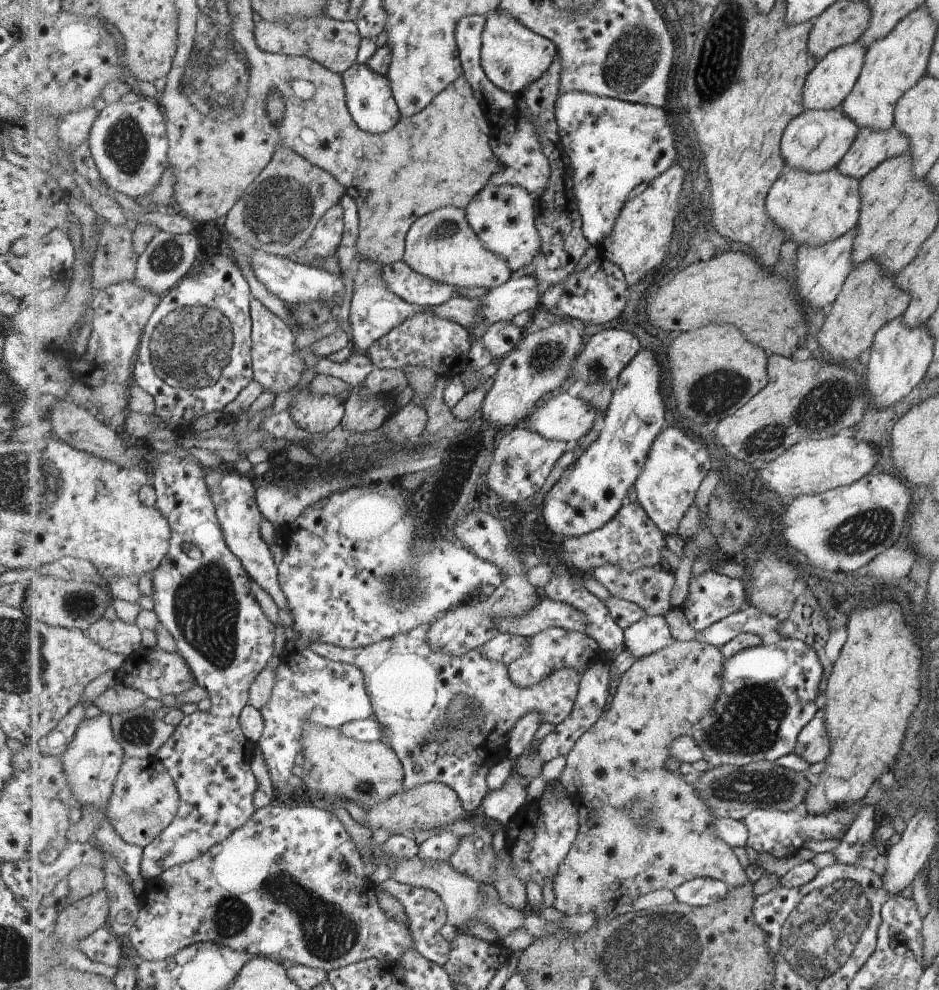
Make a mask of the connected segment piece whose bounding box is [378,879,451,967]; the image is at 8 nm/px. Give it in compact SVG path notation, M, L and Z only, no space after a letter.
M393 879L381 882L378 889L388 892L403 906L405 915L408 917L409 931L412 932L412 936L416 942L416 949L429 960L444 967L449 962L451 942L447 942L441 936L441 932L439 932L447 924L448 913L448 908L441 896L430 888L401 884Z

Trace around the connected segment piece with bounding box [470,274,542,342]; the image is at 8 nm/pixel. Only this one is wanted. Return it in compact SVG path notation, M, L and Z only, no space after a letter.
M513 276L508 283L500 287L490 289L481 297L485 320L472 328L470 334L472 342L482 340L489 326L503 320L513 320L517 314L525 310L537 310L540 308L542 289L537 282L537 276Z

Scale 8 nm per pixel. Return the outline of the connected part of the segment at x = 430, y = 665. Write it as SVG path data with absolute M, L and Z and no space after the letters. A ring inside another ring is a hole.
M421 624L421 626L415 627L411 632L401 632L400 635L397 635L393 638L377 642L377 644L372 644L371 646L361 647L358 649L346 649L343 647L335 646L334 644L329 643L315 643L312 645L306 644L305 647L312 648L317 654L324 656L325 658L341 661L344 663L357 665L357 668L361 668L365 673L366 684L368 687L369 696L372 697L372 703L374 708L374 718L383 726L384 737L386 741L396 749L396 753L400 756L403 768L404 768L404 790L413 790L418 786L423 786L427 783L443 783L448 784L459 796L465 805L465 810L467 812L477 812L477 808L481 807L484 804L485 796L488 796L490 788L488 787L488 776L489 770L496 766L497 762L500 759L503 759L505 756L508 756L509 750L508 742L510 738L511 730L513 726L517 724L519 718L523 718L525 714L529 712L541 712L543 716L543 722L549 722L551 724L561 724L565 718L572 715L574 704L576 703L576 698L578 692L580 691L580 682L583 678L585 668L561 668L560 671L554 672L551 676L547 677L545 680L542 680L540 683L530 686L518 685L516 682L513 682L511 677L510 666L497 662L495 660L489 660L483 652L481 652L481 647L473 650L469 650L463 654L463 656L455 656L451 652L447 652L443 648L433 648L429 644L429 630L431 630L432 624ZM455 696L467 696L467 700L471 702L473 706L473 716L475 720L471 724L457 724L457 728L449 728L449 708L451 708L451 702Z

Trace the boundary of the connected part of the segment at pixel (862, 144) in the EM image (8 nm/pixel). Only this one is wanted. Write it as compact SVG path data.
M891 126L885 130L860 128L860 132L838 168L845 176L861 180L885 159L903 154L910 146L909 136Z

